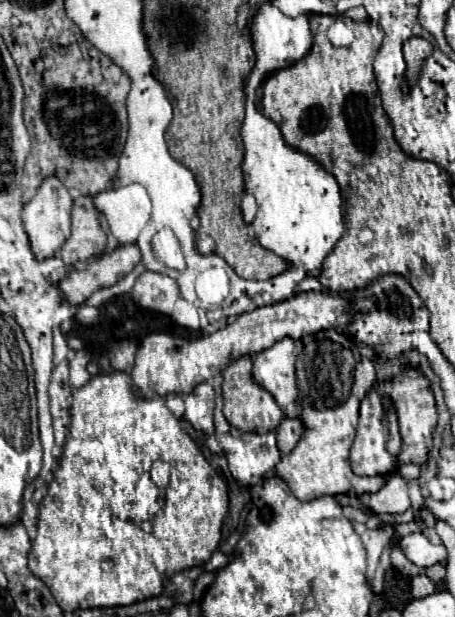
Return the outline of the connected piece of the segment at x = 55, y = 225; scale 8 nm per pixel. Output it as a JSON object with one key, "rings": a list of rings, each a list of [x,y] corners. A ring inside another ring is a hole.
{"rings":[[[45,177],[35,197],[23,209],[23,225],[31,241],[31,249],[39,259],[51,257],[57,249],[61,249],[63,241],[71,235],[71,205],[73,197],[69,189],[57,177]]]}

